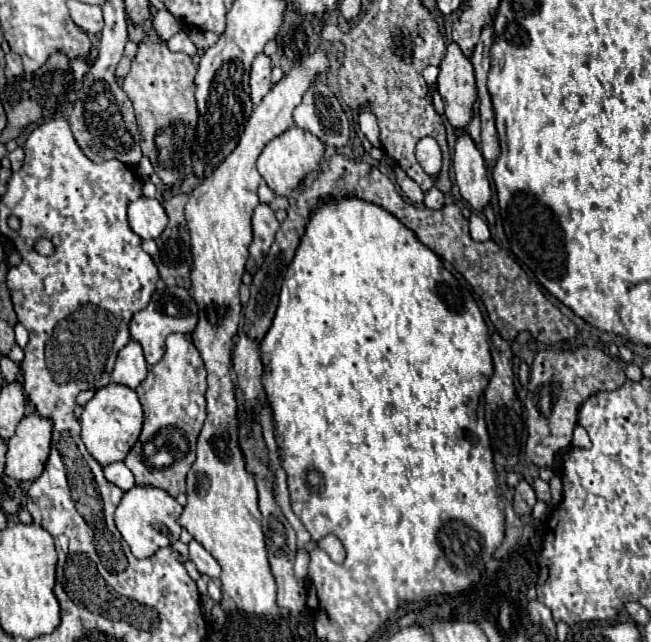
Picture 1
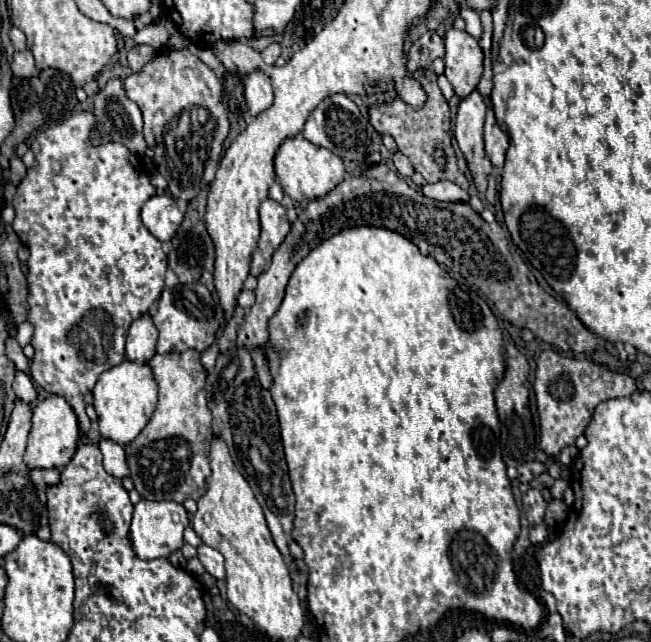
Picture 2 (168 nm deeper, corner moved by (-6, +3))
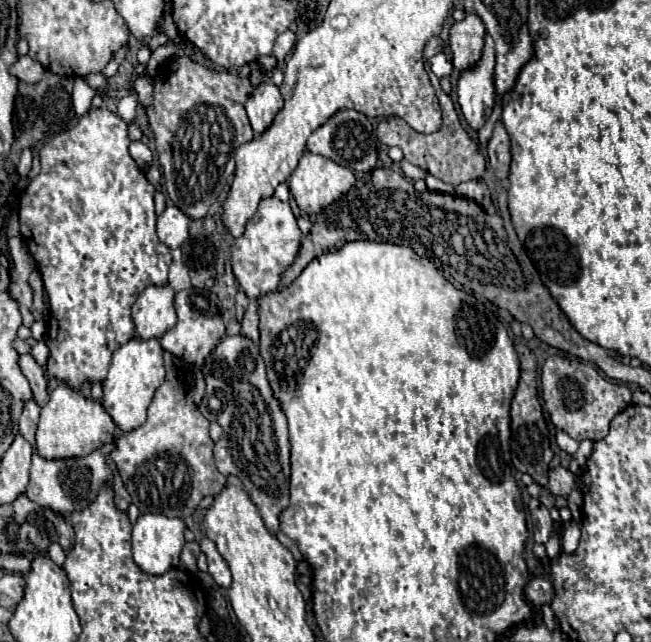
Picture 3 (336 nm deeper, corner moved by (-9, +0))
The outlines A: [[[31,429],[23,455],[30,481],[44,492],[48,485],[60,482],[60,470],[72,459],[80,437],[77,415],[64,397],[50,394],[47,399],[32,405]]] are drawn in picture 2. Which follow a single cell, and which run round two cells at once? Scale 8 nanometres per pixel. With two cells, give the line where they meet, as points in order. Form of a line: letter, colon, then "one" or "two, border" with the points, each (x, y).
A: two, border (29, 470), (31, 468), (52, 467), (59, 470)

